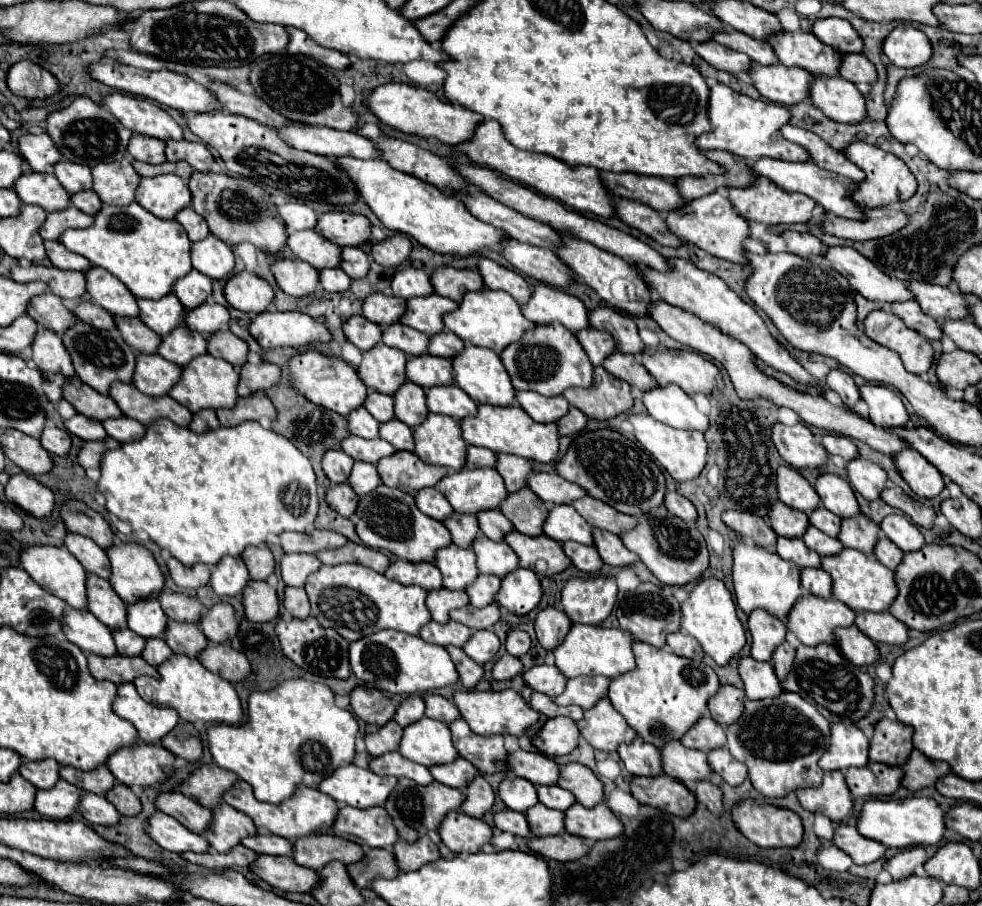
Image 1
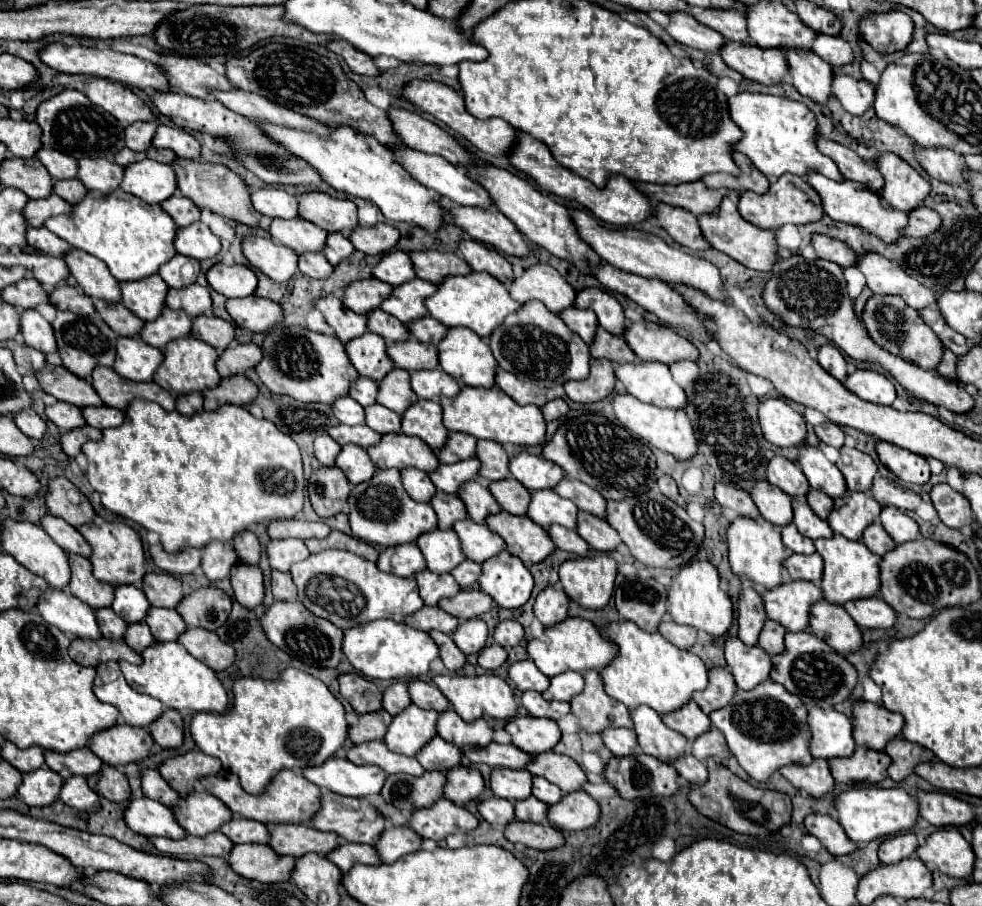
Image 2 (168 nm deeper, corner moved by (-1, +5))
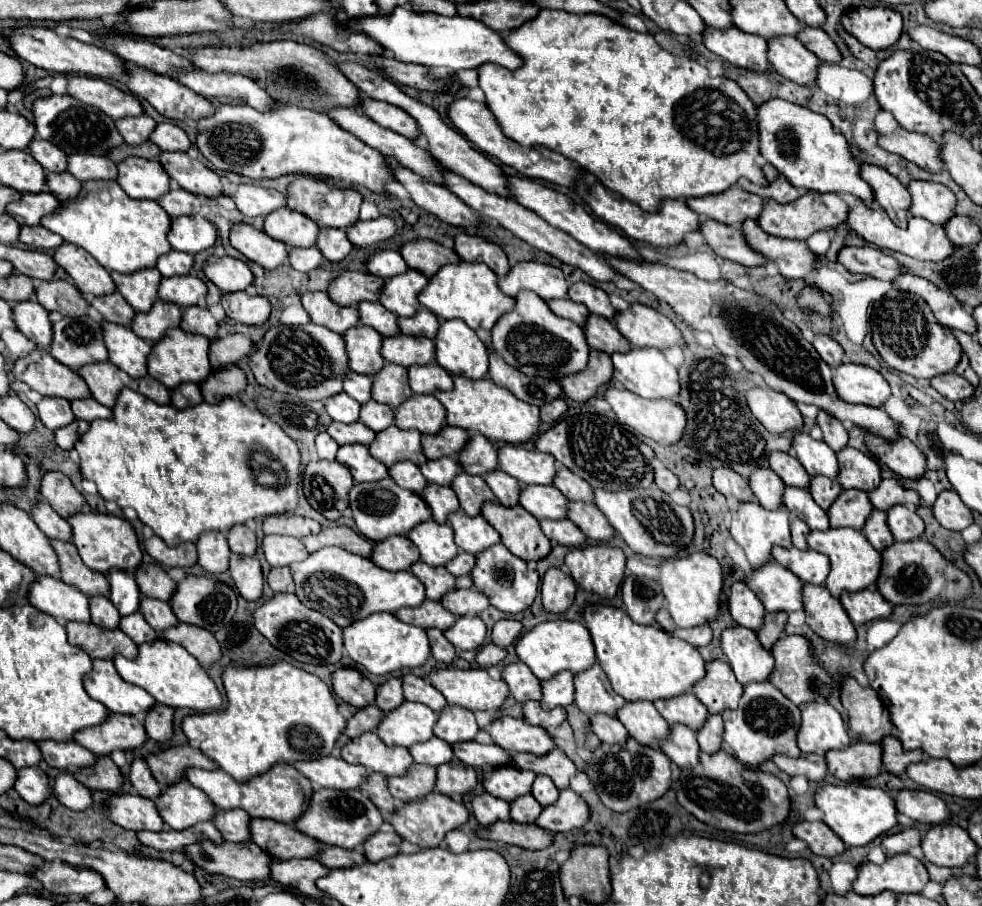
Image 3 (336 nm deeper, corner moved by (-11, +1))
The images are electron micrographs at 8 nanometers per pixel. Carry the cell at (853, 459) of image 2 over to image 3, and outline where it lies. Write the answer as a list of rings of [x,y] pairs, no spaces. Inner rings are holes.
[[[845,447],[837,453],[839,459],[839,485],[843,489],[863,489],[869,493],[881,481],[881,469],[875,459],[867,457],[865,453]]]

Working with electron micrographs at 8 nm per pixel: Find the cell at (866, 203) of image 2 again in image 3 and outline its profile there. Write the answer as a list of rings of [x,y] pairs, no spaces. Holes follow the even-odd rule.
[[[855,201],[851,211],[849,211],[849,219],[847,219],[849,227],[853,231],[857,231],[857,235],[861,235],[867,243],[877,245],[879,249],[889,249],[889,251],[899,251],[905,253],[913,259],[921,259],[921,261],[943,261],[947,257],[951,257],[955,253],[955,243],[947,239],[945,229],[939,225],[931,225],[927,221],[923,221],[921,217],[911,217],[907,229],[897,227],[885,213],[885,209],[877,207],[877,209],[869,209],[867,205],[863,205],[863,201]]]

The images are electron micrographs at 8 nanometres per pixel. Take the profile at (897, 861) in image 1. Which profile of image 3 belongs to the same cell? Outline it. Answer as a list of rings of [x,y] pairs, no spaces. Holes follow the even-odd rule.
[[[911,827],[911,829],[903,829],[899,833],[883,837],[881,849],[887,857],[893,857],[893,855],[899,855],[899,853],[907,853],[909,847],[915,847],[919,843],[921,843],[921,835],[915,827]]]

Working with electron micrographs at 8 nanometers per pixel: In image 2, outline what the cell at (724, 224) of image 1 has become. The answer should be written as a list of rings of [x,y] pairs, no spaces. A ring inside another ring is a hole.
[[[725,195],[713,213],[701,215],[699,227],[701,227],[701,233],[711,247],[727,253],[729,257],[733,257],[741,265],[745,265],[749,269],[757,269],[757,271],[771,271],[773,269],[773,257],[777,255],[777,243],[775,243],[773,231],[765,231],[765,229],[755,227],[755,225],[749,225],[749,221],[745,221],[739,215],[737,205],[731,197]]]

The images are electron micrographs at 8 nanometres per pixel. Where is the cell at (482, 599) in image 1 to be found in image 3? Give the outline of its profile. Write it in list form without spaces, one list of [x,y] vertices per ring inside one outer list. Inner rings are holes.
[[[459,551],[451,561],[445,563],[445,569],[455,577],[459,577],[459,575],[467,575],[471,571],[471,565],[475,565],[475,557],[471,553]]]

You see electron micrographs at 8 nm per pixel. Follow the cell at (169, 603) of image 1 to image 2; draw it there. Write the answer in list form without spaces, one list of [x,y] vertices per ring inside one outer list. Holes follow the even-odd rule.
[[[147,573],[147,577],[143,577],[143,591],[153,607],[165,609],[175,609],[185,597],[181,581],[167,573]]]

